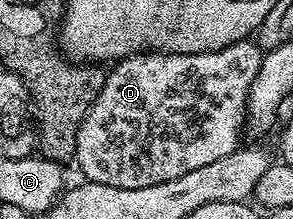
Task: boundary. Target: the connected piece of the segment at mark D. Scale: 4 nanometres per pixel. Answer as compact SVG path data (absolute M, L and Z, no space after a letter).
M246 40L236 42L222 50L215 52L199 52L198 54L162 54L160 52L146 52L133 54L130 58L120 59L106 73L105 83L95 96L83 124L79 124L77 137L77 152L75 163L85 173L84 177L91 182L107 184L111 188L147 188L151 184L163 184L167 180L179 180L179 176L187 176L187 172L195 172L195 168L203 168L203 164L211 164L215 160L223 160L230 152L238 149L241 138L241 126L247 122L247 107L249 104L249 89L261 67L263 51L256 41Z

